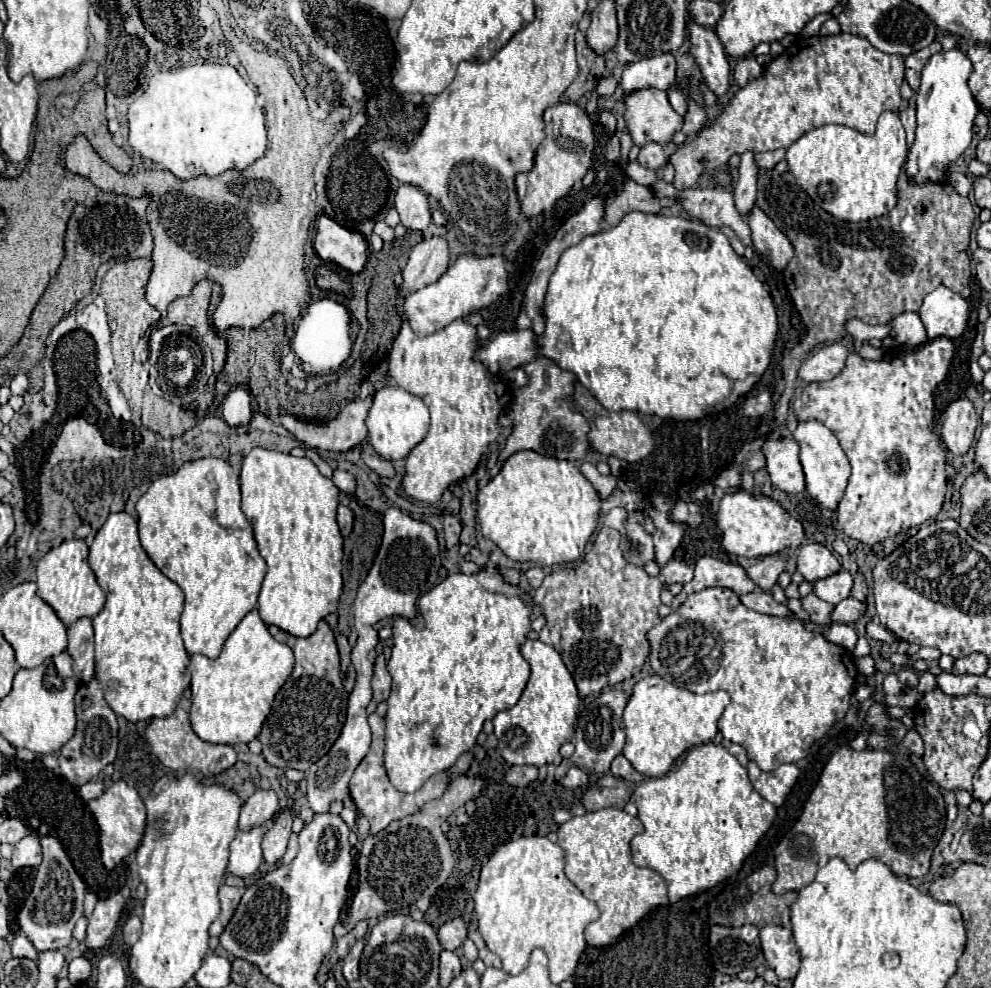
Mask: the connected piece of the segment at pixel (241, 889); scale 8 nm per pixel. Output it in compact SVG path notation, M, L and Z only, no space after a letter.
M226 884L220 886L218 896L220 896L222 912L220 912L220 916L214 920L214 924L210 926L210 934L212 934L212 936L220 936L220 934L222 934L222 930L226 928L226 924L228 924L230 918L234 916L236 908L238 908L238 904L240 904L240 898L242 898L242 894L246 892L246 888L248 888L248 886L226 886Z

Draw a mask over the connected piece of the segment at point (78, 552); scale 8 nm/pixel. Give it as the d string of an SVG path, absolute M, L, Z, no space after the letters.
M84 540L62 542L58 548L52 548L50 552L46 552L36 568L36 574L38 574L38 580L36 580L38 596L48 606L52 606L52 610L64 622L66 628L70 628L80 618L96 616L104 608L106 596L98 586L94 572L88 566L88 546Z

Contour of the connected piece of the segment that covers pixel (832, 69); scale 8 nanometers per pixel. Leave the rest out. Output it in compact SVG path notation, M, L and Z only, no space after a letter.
M844 32L836 36L800 36L764 66L762 76L740 88L708 128L672 152L668 160L676 170L672 186L676 190L692 188L700 174L724 170L734 154L788 148L804 132L824 124L842 124L872 134L882 112L898 112L902 80L904 58L872 48L862 36Z

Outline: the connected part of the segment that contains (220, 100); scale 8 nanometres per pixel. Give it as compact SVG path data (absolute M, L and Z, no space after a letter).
M214 42L208 48L209 64L158 72L150 78L140 98L130 94L120 97L119 105L106 105L113 142L132 159L132 168L126 174L168 170L188 180L200 174L218 176L228 168L244 170L264 156L266 126L264 110L256 104L258 90L248 84L247 73L229 45Z

